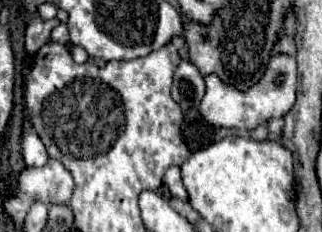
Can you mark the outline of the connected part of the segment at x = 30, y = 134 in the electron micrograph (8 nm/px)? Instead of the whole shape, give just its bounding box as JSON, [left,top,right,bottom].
[21,128,48,168]

